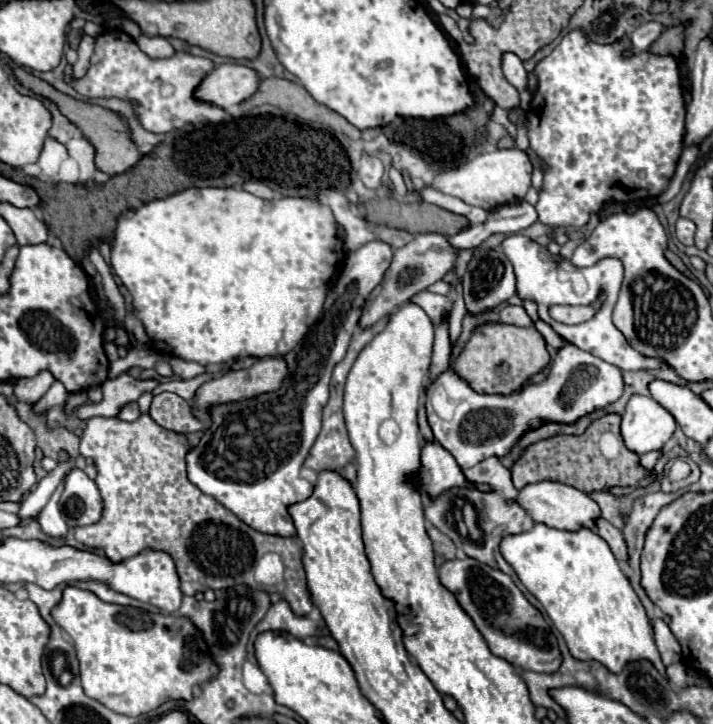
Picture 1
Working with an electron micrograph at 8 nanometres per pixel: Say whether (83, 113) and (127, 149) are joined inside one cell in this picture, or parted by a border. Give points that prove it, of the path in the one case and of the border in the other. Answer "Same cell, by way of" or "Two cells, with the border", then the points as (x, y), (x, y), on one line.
Same cell, by way of (102, 132)

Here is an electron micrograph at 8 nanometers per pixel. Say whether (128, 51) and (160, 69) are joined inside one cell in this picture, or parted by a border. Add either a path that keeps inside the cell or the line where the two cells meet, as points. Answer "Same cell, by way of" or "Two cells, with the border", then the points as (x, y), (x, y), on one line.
Same cell, by way of (143, 63)

